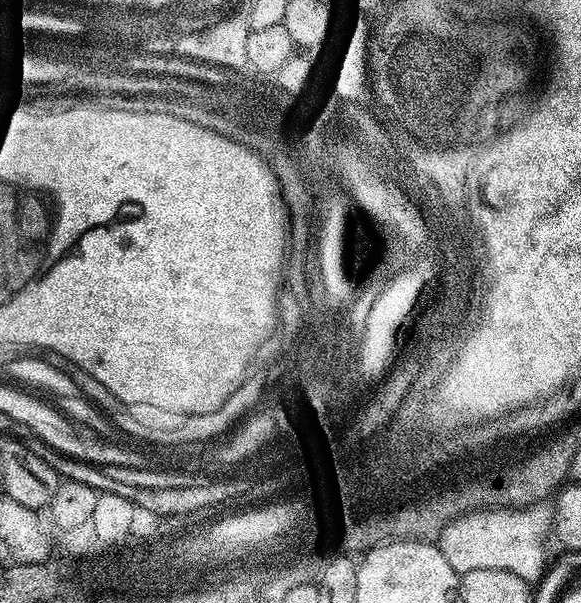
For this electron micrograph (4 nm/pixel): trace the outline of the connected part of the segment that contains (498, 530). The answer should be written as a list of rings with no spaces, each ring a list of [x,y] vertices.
[[[529,506],[521,510],[509,507],[491,507],[489,510],[473,510],[458,516],[443,529],[436,540],[438,549],[448,558],[448,566],[455,568],[460,574],[472,570],[508,570],[527,582],[538,582],[546,575],[548,559],[542,553],[542,535],[548,532],[548,516],[538,506]]]

